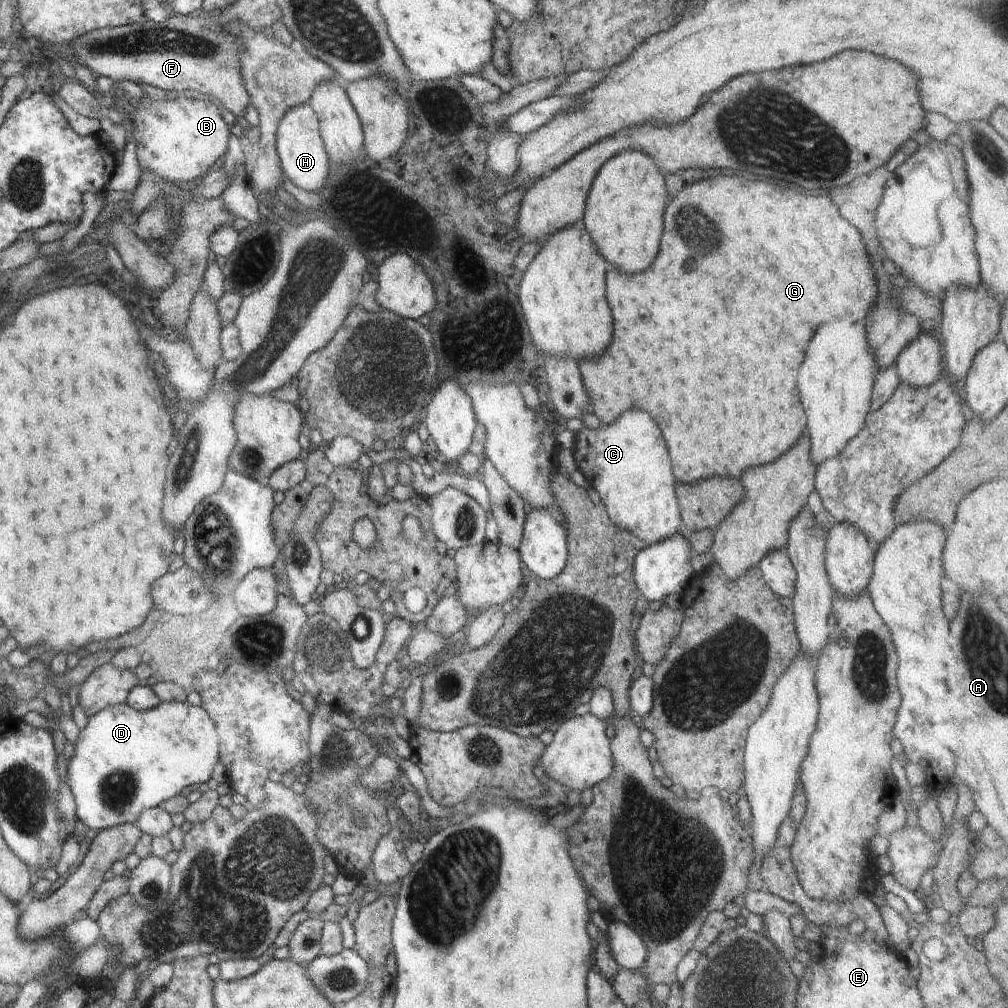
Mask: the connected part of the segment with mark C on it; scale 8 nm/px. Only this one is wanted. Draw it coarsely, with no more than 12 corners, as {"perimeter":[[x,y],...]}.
{"perimeter":[[630,410],[576,432],[577,470],[646,544],[678,534],[666,442]]}

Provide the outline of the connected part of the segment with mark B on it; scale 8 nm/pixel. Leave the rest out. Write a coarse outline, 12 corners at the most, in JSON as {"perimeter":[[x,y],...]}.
{"perimeter":[[148,94],[126,120],[142,171],[189,187],[230,146],[210,98]]}

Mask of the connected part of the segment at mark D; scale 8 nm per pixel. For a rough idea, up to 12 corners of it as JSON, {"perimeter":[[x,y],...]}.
{"perimeter":[[126,703],[68,751],[77,820],[97,832],[208,782],[202,707]]}

